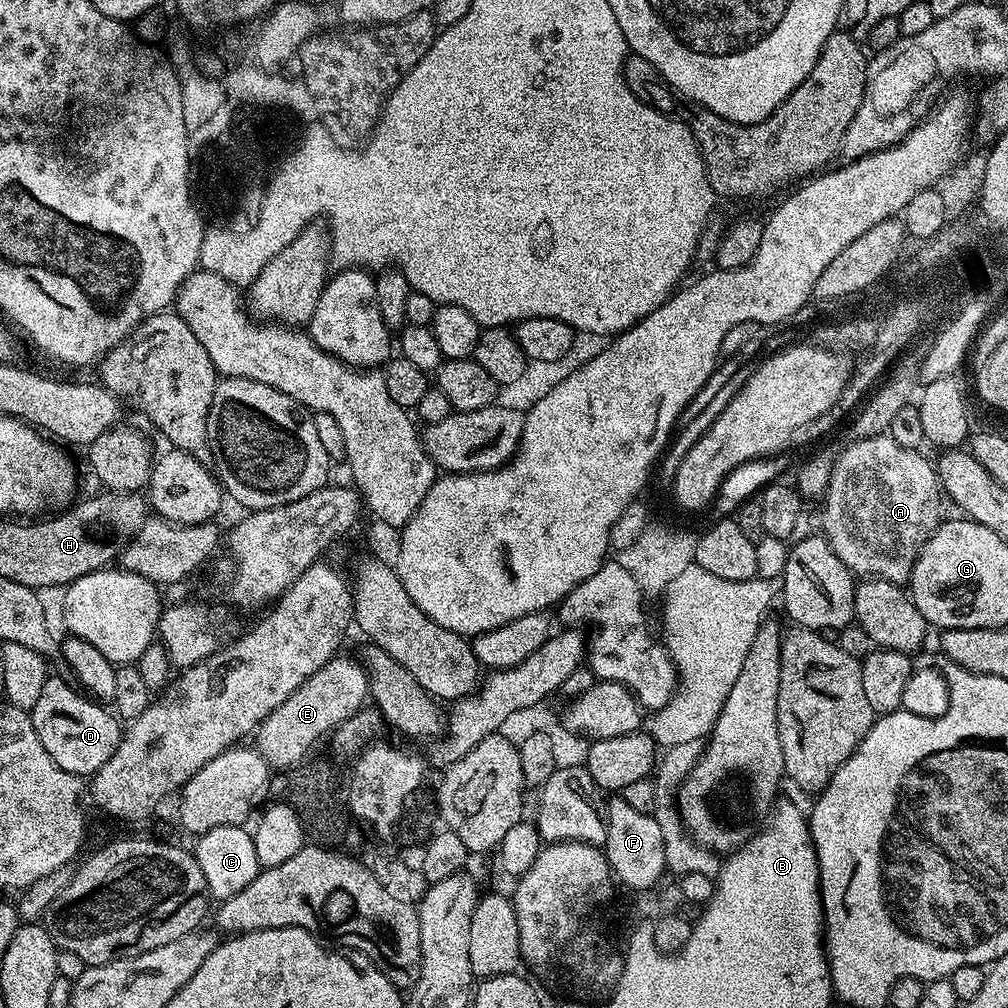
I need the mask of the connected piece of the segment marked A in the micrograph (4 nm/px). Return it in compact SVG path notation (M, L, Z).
M886 434L865 436L853 441L840 457L835 457L832 465L832 477L822 500L823 535L834 554L838 554L849 572L857 577L869 576L901 586L907 585L911 581L914 562L920 557L922 546L942 523L940 478L936 474L933 461L927 460L923 451L906 450L906 446L898 446L898 442L894 442L894 438Z

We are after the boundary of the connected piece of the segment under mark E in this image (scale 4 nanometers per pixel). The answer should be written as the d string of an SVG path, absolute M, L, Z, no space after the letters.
M344 655L333 656L326 666L322 666L322 670L310 674L310 678L306 678L306 682L302 682L302 686L298 686L298 690L294 690L294 694L290 694L282 706L278 706L278 710L260 723L254 744L273 769L283 770L299 765L307 757L304 755L315 746L316 740L324 735L327 737L365 707L370 696L368 673L359 659L351 660Z

